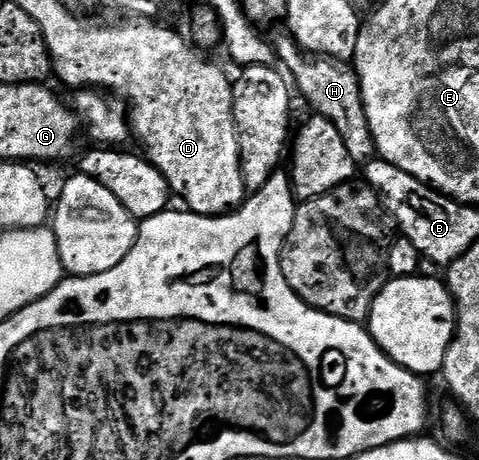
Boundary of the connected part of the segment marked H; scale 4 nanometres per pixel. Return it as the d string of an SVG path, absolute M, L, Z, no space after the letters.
M283 36L274 41L275 56L279 64L290 74L298 93L300 88L301 95L308 100L311 112L315 116L330 119L330 123L338 127L338 133L346 143L346 151L350 151L350 159L354 159L357 163L373 160L378 152L366 117L366 107L362 103L362 87L355 68L351 64L334 61L330 57L313 59L296 44L292 36Z

